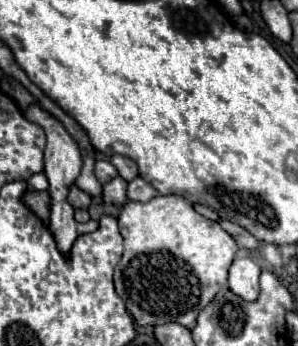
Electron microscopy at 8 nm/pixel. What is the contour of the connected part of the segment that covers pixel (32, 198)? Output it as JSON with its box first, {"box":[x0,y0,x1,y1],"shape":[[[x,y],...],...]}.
{"box":[23,191,51,226],"shape":[[[26,191],[23,195],[23,202],[40,220],[49,226],[51,198],[48,191]]]}

